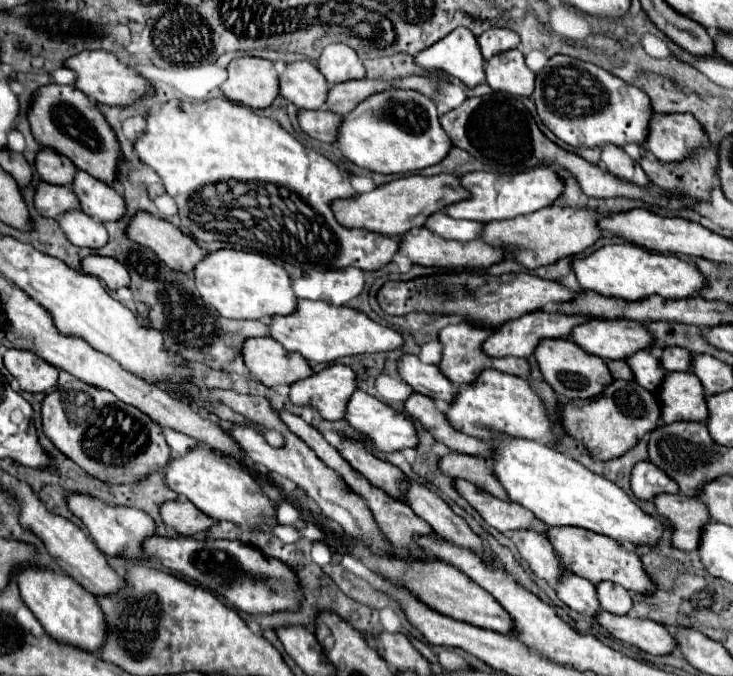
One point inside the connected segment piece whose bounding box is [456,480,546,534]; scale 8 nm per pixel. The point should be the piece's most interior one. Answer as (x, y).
(505, 517)

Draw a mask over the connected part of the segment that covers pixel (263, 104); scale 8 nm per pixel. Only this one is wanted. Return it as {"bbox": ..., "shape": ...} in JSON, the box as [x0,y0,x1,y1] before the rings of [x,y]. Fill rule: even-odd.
{"bbox":[220,56,280,108],"shape":[[[254,56],[232,60],[228,66],[228,80],[220,86],[220,90],[228,100],[248,108],[268,108],[280,96],[274,64]]]}

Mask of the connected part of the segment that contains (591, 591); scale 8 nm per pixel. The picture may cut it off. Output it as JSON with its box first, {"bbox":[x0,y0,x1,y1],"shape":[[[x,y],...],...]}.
{"bbox":[556,574,602,618],"shape":[[[566,574],[564,580],[556,584],[556,592],[566,606],[570,606],[572,610],[584,616],[596,618],[602,612],[598,604],[598,596],[596,596],[596,584],[576,574]]]}

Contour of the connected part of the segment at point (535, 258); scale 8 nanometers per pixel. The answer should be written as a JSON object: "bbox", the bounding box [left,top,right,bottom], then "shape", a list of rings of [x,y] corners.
{"bbox":[482,206,604,268],"shape":[[[550,206],[542,208],[530,216],[518,216],[514,220],[500,220],[500,222],[488,222],[482,230],[482,240],[490,246],[500,246],[504,250],[514,252],[514,260],[524,264],[526,268],[540,268],[550,266],[566,256],[576,256],[588,250],[604,236],[602,228],[598,226],[600,218],[604,214],[586,210],[586,208],[560,208]]]}

